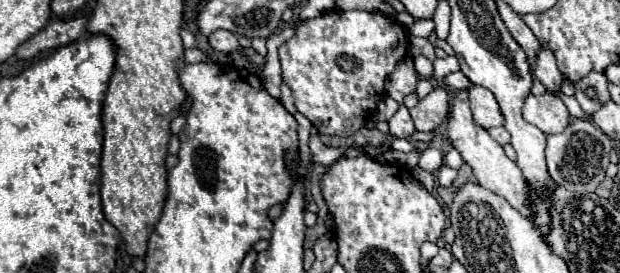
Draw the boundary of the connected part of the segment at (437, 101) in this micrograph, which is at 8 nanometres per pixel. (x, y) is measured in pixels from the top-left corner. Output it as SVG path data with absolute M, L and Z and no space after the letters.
M442 88L430 92L424 100L420 100L412 110L410 116L414 120L416 130L432 132L436 130L448 116L448 94Z

